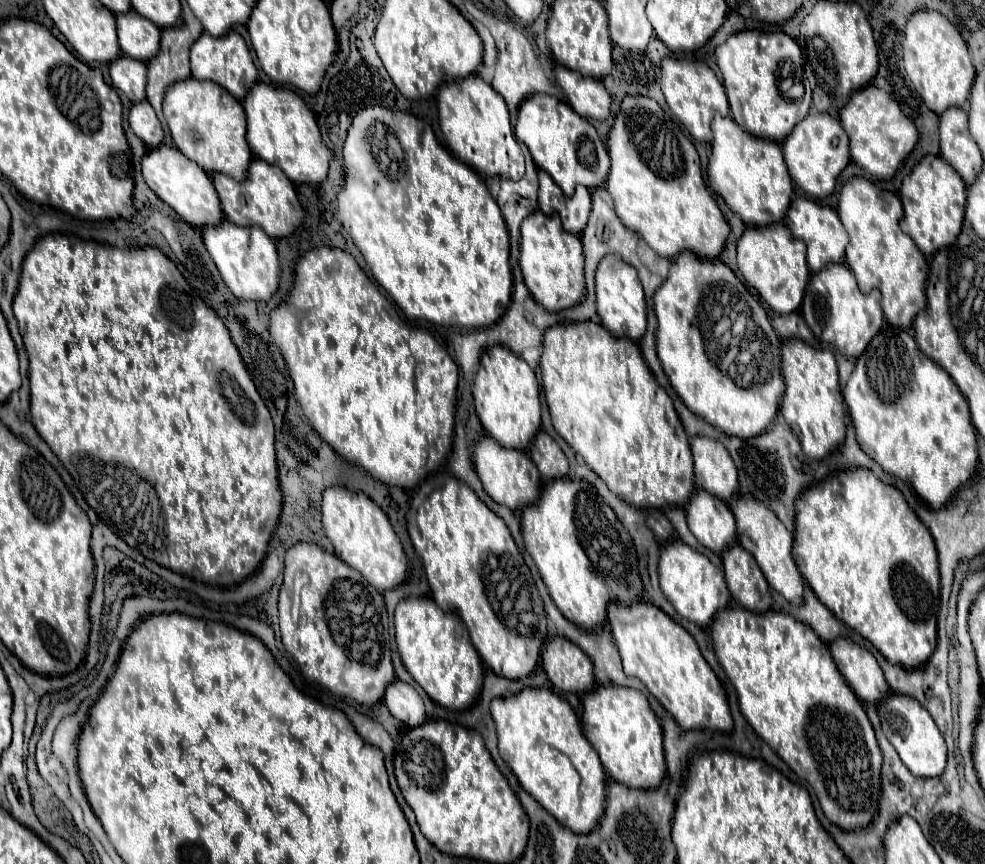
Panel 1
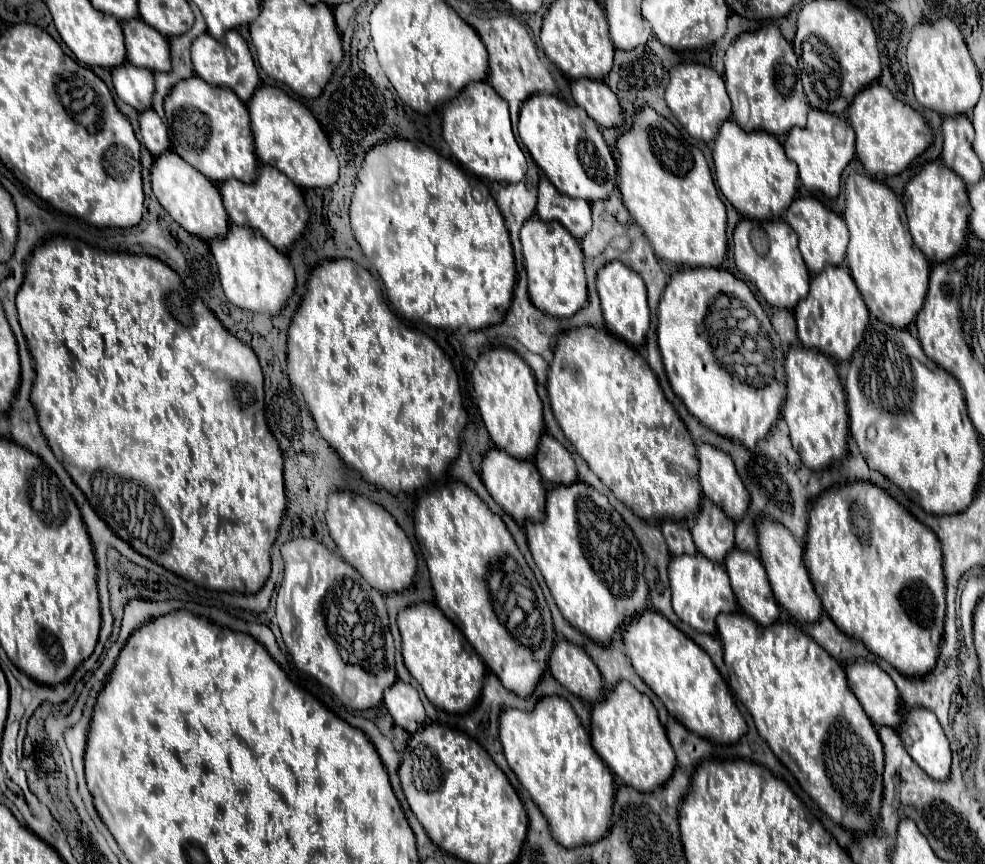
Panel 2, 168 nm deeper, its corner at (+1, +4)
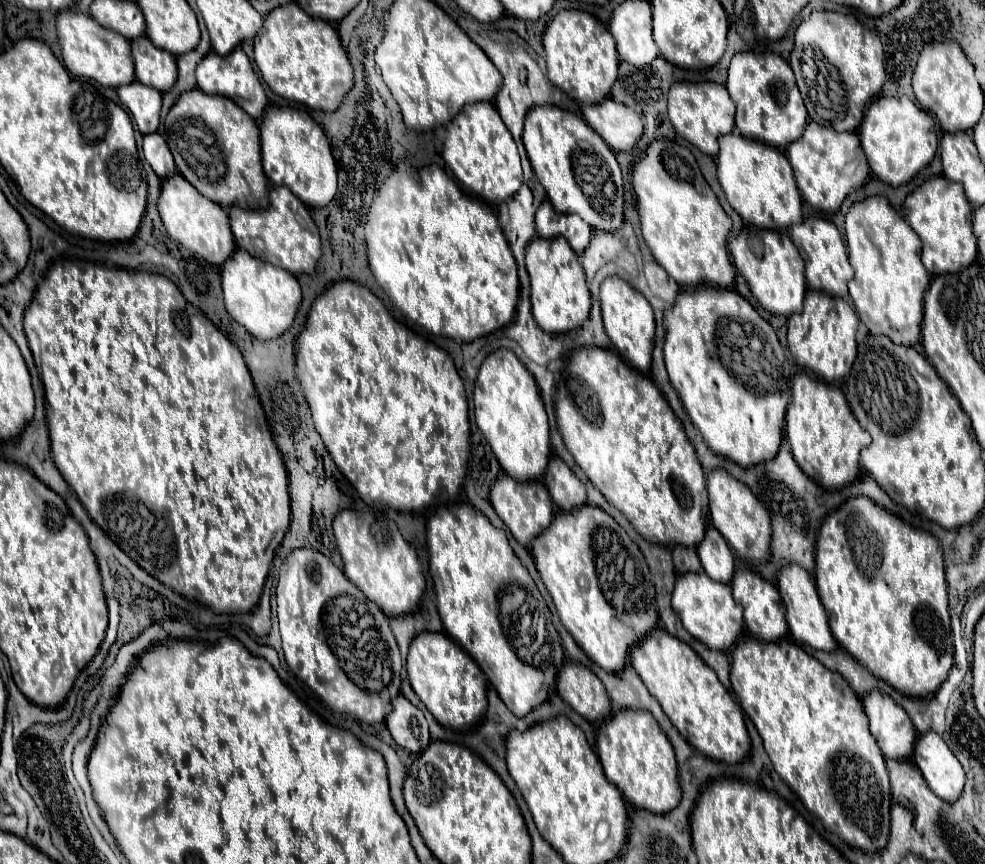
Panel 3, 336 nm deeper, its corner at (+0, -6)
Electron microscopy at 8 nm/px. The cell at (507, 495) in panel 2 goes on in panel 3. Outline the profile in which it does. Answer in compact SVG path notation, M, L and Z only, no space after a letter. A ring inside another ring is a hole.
M502 472L494 482L494 486L490 488L490 502L492 508L498 512L498 516L504 520L504 524L510 528L512 536L526 548L530 546L532 538L542 534L552 524L554 518L554 504L550 500L550 494L546 492L546 486L540 480L518 482Z

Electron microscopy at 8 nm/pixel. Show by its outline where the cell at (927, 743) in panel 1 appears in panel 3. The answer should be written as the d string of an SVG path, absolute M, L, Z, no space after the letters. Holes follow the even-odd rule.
M932 730L920 734L910 758L922 772L936 796L946 802L958 800L964 788L964 770L946 742Z

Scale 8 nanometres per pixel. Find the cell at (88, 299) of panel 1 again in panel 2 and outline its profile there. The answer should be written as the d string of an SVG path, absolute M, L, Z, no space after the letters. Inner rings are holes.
M53 238L35 248L25 268L25 282L17 294L17 312L29 350L35 358L37 378L33 384L31 400L39 414L43 436L47 438L55 458L63 464L73 482L83 490L99 518L137 552L141 544L145 556L169 572L195 582L197 586L219 592L255 594L263 588L271 572L269 550L277 538L279 524L287 508L283 488L283 454L277 440L271 436L263 408L263 374L257 356L237 336L229 334L215 314L197 298L197 316L191 310L189 298L183 290L181 278L161 260L151 256L135 256L121 252L103 252L85 246L81 240Z

